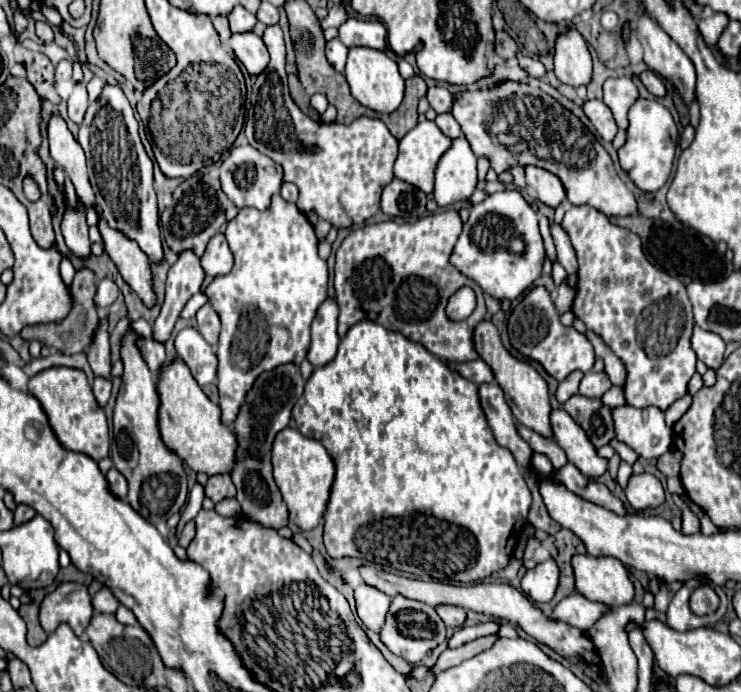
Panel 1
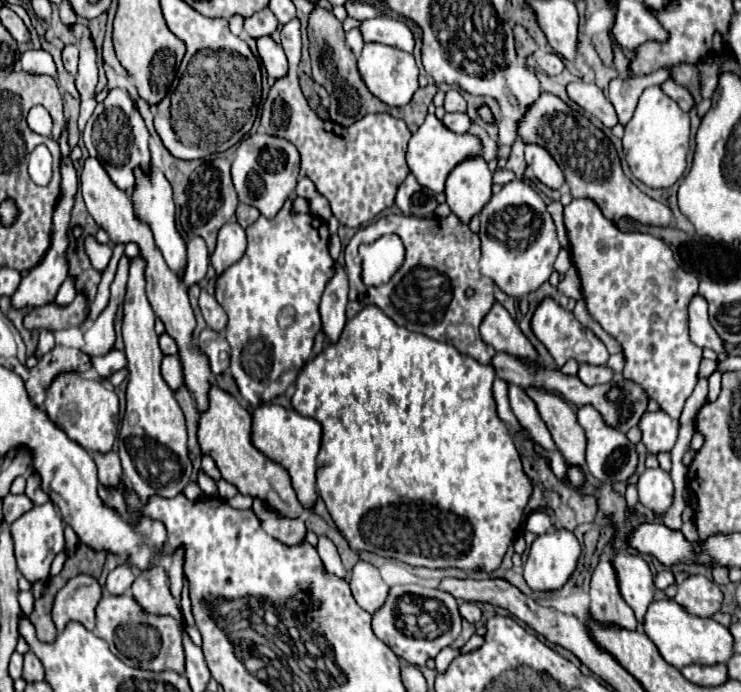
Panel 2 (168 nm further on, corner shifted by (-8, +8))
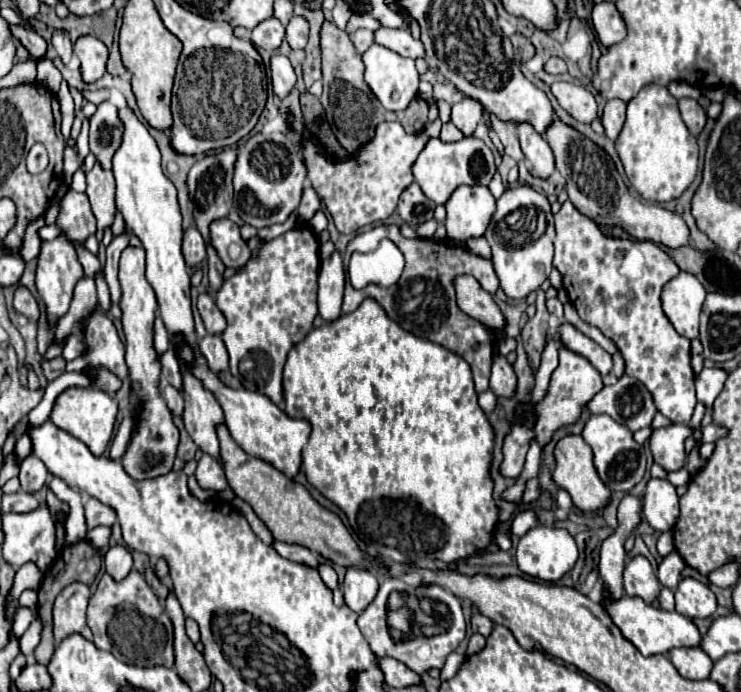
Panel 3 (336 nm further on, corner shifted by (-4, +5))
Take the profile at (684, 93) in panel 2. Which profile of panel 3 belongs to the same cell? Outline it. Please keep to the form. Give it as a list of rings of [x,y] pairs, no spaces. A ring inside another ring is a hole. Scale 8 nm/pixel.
[[[679,99],[679,109],[681,109],[681,115],[683,115],[685,125],[697,137],[703,131],[705,123],[707,123],[705,109],[697,101],[693,101],[693,99]]]

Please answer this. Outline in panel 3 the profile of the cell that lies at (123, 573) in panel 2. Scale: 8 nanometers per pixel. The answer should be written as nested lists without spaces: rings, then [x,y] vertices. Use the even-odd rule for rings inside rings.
[[[113,545],[107,553],[105,553],[105,571],[115,579],[121,581],[129,575],[133,567],[133,559],[131,553],[123,547],[123,545]]]

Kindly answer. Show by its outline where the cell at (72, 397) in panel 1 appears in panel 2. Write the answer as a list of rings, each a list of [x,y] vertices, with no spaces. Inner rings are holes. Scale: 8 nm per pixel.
[[[61,372],[47,388],[45,410],[55,426],[89,452],[109,452],[113,448],[119,424],[119,400],[109,386],[81,378],[79,372]]]

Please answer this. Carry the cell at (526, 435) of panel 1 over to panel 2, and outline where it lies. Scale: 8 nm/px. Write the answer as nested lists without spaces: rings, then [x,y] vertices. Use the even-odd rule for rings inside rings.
[[[509,384],[509,400],[511,400],[513,414],[517,416],[519,424],[531,434],[531,438],[535,442],[539,442],[543,448],[547,448],[549,452],[555,452],[557,444],[553,442],[547,426],[543,424],[537,408],[535,408],[535,402],[525,394],[525,390],[515,384]]]

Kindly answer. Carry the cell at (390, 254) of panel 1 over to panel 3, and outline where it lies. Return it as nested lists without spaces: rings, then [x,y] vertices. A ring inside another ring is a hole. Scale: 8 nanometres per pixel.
[[[379,225],[373,227],[369,231],[359,233],[349,245],[347,251],[343,255],[343,261],[347,265],[349,257],[353,251],[357,249],[377,249],[381,239],[391,239],[403,253],[405,257],[405,269],[401,279],[391,285],[391,287],[379,287],[379,285],[367,285],[365,289],[357,291],[351,287],[351,283],[347,281],[345,285],[345,297],[343,297],[343,313],[351,313],[355,311],[363,299],[373,297],[377,299],[383,309],[387,311],[387,315],[399,323],[405,331],[429,339],[433,343],[443,345],[445,349],[461,355],[473,371],[473,381],[475,381],[475,391],[483,393],[489,389],[489,373],[491,373],[491,337],[487,333],[487,329],[477,321],[471,319],[469,315],[465,315],[457,303],[455,303],[455,289],[453,289],[453,277],[457,275],[473,275],[477,277],[477,281],[483,285],[483,289],[487,289],[489,293],[495,293],[499,287],[499,279],[495,275],[493,263],[489,259],[481,259],[477,255],[473,255],[469,249],[463,247],[449,247],[443,245],[441,241],[427,241],[427,239],[405,239],[399,233],[397,225]]]

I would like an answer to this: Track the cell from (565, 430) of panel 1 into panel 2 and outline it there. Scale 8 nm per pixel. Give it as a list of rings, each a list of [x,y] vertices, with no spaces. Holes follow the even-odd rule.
[[[591,406],[577,408],[577,422],[585,430],[587,436],[587,450],[585,450],[585,464],[587,472],[593,474],[601,482],[621,482],[627,480],[637,468],[637,452],[635,444],[631,444],[623,432],[607,426],[601,414]]]

